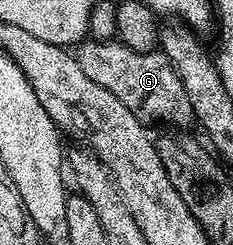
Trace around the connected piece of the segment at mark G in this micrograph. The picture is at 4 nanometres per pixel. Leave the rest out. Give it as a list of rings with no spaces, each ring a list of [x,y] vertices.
[[[88,38],[80,42],[74,52],[80,68],[102,88],[108,88],[121,103],[144,124],[171,122],[171,127],[186,128],[194,122],[192,104],[188,104],[188,92],[176,76],[176,68],[161,51],[134,52],[115,39],[96,41]]]

